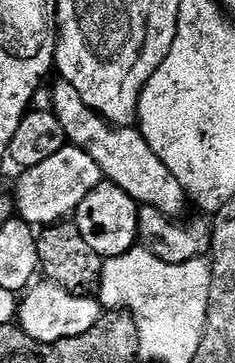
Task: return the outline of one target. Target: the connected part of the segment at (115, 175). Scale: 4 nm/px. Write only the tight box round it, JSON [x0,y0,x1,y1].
[50,80,186,216]

